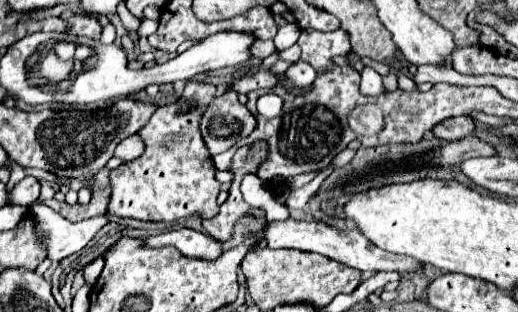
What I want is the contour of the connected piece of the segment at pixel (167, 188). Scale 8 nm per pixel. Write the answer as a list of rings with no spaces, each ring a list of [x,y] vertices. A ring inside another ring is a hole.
[[[195,78],[187,80],[179,102],[165,104],[151,116],[147,126],[139,132],[145,142],[145,154],[111,170],[113,192],[107,208],[109,214],[151,222],[175,222],[193,214],[213,218],[219,212],[219,182],[215,180],[215,164],[207,154],[199,132],[199,120],[203,110],[215,98],[215,92],[217,88],[209,82],[199,82]],[[183,102],[189,102],[193,108],[179,114],[177,110]]]

